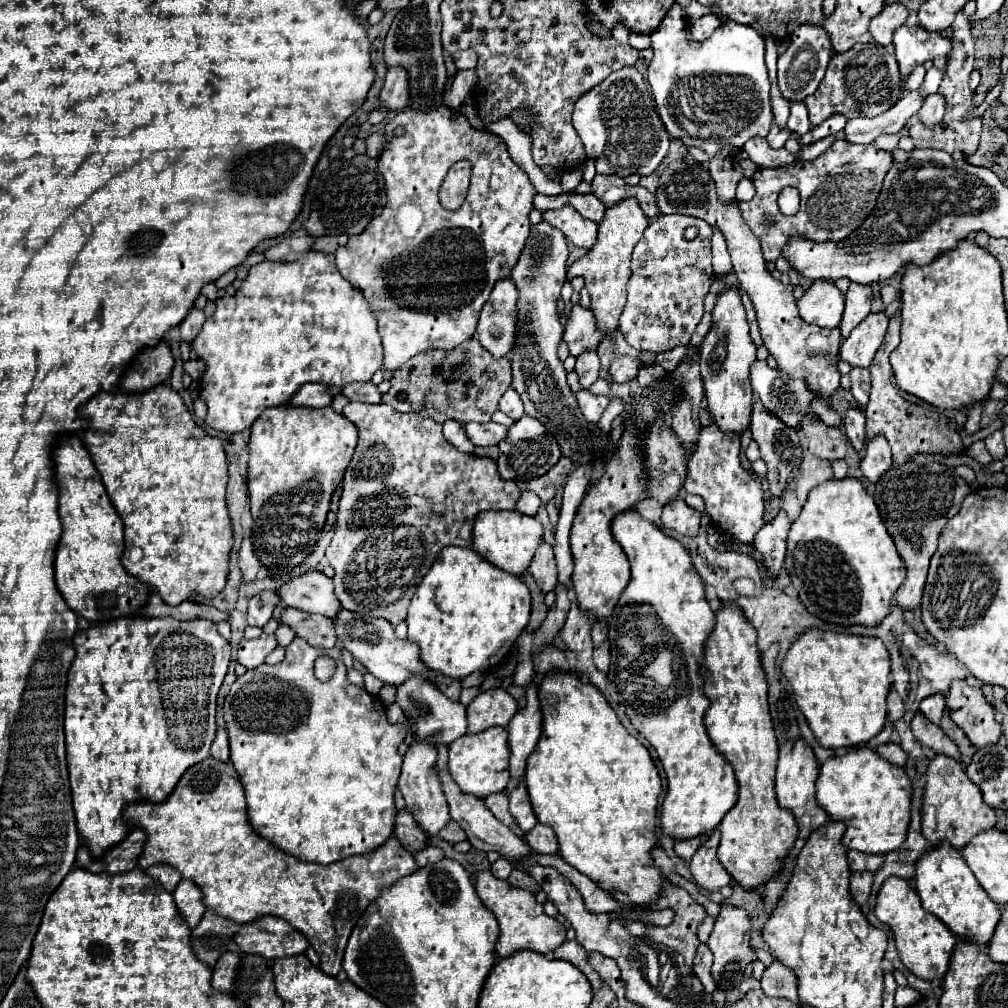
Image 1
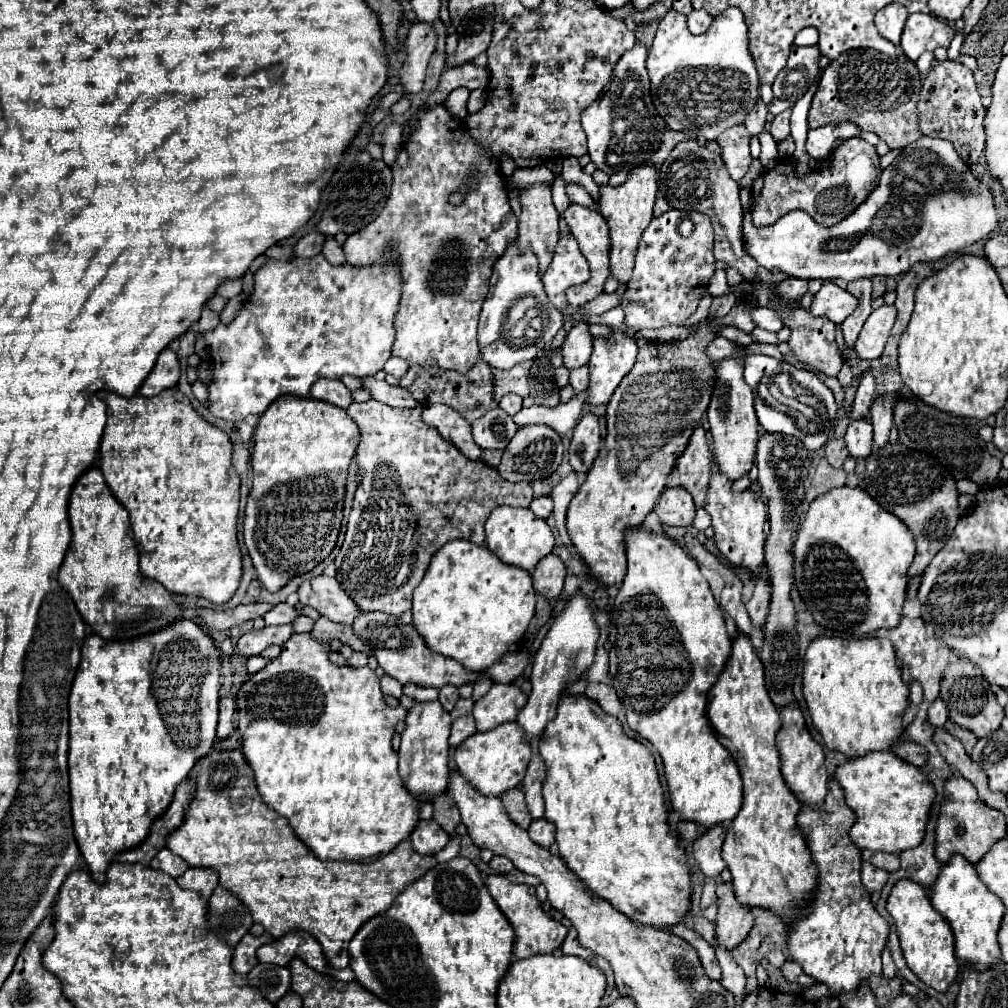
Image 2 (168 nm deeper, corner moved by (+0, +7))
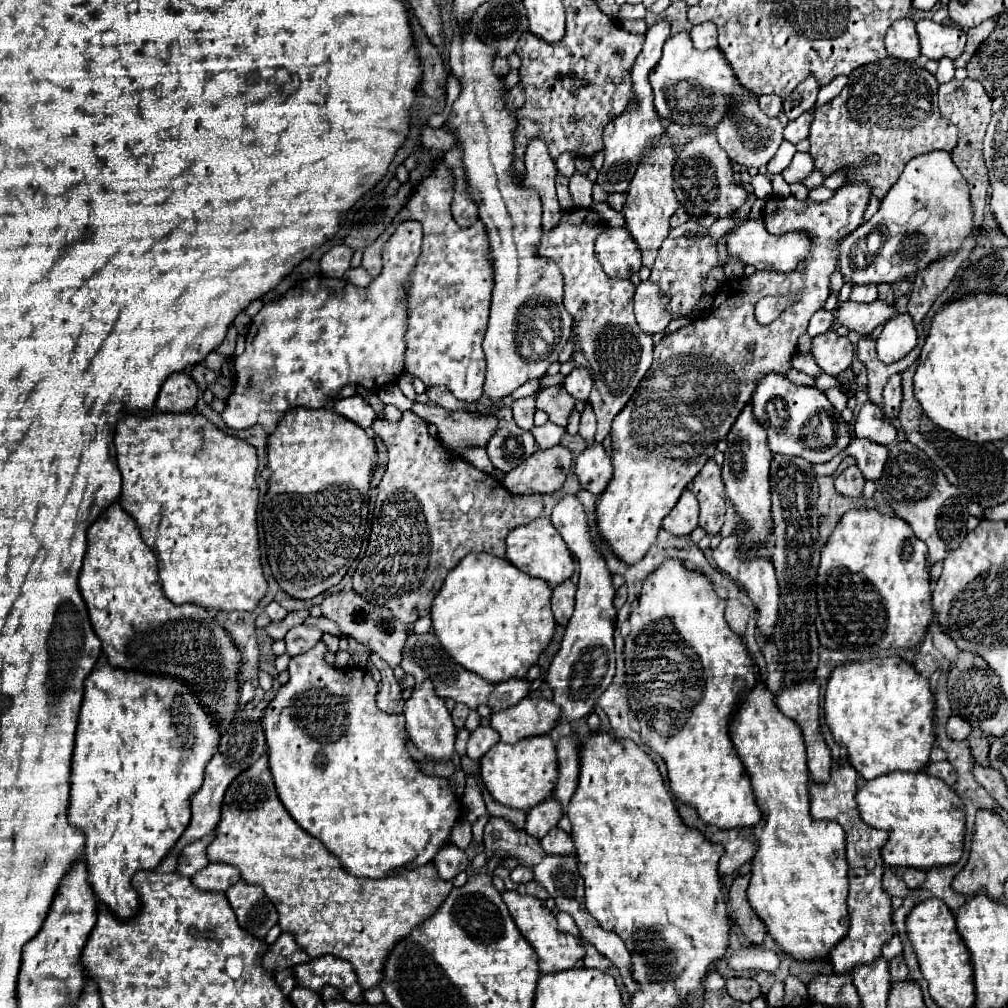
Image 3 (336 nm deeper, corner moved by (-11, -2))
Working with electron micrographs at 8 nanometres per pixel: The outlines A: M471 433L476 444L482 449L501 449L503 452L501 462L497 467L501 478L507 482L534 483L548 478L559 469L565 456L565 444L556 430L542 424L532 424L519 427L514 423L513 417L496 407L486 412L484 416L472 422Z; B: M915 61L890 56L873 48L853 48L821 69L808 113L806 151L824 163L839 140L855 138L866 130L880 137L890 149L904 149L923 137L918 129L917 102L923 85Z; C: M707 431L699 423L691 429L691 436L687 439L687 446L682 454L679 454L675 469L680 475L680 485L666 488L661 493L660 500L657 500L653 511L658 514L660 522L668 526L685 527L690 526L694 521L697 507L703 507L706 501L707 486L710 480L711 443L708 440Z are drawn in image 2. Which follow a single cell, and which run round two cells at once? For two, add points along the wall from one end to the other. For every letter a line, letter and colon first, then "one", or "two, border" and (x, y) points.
A: two, border (518, 426), (510, 439), (502, 450)
B: two, border (809, 129), (831, 122), (851, 120), (861, 130)
C: two, border (679, 485), (690, 494), (697, 506)

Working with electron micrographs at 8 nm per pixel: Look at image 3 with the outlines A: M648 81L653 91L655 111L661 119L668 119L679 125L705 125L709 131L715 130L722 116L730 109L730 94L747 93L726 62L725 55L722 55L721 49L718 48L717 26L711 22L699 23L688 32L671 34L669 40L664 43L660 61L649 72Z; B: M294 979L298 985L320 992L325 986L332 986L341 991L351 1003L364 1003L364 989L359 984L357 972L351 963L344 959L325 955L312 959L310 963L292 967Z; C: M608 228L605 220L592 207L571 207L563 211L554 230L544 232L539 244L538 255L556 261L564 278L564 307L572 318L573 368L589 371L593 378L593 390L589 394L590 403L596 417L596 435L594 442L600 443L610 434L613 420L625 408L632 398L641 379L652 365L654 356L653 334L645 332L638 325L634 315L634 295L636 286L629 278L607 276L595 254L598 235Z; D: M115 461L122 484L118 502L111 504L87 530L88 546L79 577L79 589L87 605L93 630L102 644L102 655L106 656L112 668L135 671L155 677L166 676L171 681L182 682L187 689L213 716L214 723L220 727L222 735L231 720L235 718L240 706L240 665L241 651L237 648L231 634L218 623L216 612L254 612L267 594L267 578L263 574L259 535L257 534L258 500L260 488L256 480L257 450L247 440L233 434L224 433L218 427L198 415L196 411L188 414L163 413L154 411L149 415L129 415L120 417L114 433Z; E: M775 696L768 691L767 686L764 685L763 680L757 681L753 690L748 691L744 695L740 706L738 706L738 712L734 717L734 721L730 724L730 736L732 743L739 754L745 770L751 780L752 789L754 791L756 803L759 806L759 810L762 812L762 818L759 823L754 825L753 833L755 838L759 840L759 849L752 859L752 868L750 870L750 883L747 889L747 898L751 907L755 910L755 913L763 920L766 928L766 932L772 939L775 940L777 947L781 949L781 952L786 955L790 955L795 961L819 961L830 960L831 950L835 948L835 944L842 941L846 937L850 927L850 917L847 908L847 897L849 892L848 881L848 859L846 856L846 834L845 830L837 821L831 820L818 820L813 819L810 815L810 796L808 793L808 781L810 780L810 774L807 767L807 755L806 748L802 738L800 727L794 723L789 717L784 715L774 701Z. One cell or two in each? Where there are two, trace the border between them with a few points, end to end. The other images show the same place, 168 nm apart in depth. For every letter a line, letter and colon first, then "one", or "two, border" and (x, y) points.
A: two, border (689, 31), (690, 41), (696, 48), (717, 48)
B: one
C: one
D: two, border (118, 502), (155, 556), (162, 592), (172, 602), (192, 602), (214, 613)
E: one

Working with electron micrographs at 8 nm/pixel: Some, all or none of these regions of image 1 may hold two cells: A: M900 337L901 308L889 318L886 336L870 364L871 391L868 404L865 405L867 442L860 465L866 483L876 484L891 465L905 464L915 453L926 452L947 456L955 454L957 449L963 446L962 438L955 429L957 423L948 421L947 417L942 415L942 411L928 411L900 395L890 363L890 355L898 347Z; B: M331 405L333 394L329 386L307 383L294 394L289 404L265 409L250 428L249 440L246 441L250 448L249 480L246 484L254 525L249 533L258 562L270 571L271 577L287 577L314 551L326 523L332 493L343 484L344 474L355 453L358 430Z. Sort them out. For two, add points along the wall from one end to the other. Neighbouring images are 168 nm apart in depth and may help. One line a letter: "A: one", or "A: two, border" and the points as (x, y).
A: two, border (867, 440), (879, 434), (883, 435), (889, 444), (893, 463)
B: two, border (288, 404), (310, 406), (313, 408), (330, 406)

